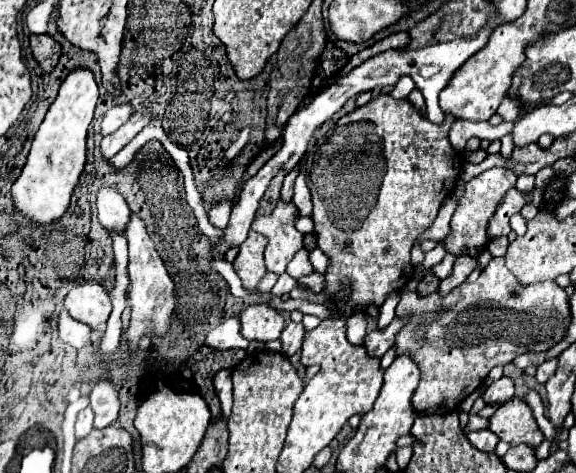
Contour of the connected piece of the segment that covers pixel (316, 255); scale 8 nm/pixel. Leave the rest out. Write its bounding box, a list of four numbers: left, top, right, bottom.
[309,248,329,274]

